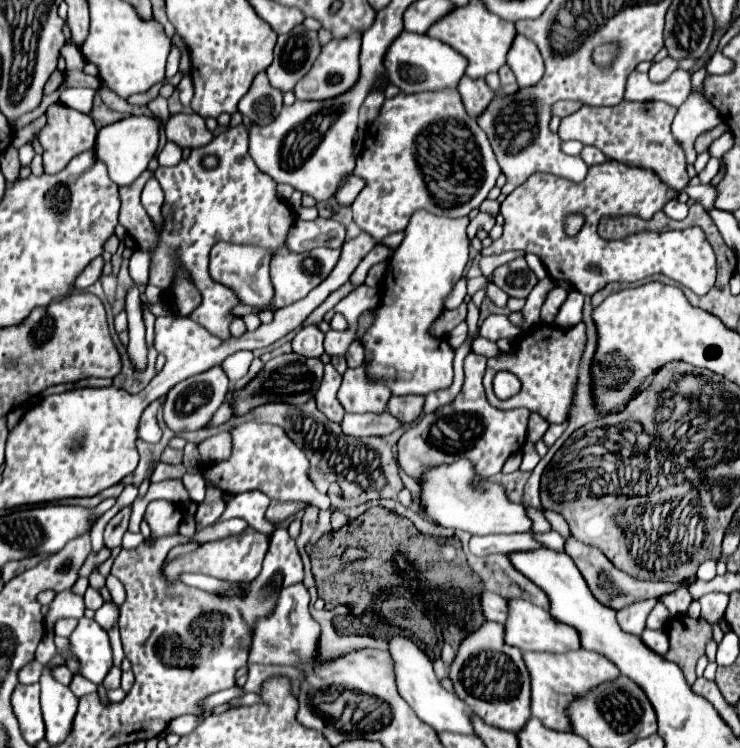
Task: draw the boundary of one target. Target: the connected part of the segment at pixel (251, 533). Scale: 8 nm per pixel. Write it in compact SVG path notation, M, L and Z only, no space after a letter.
M247 528L241 536L229 536L229 538L223 538L223 540L205 542L195 552L187 554L187 556L175 558L173 562L169 562L165 566L165 572L163 574L165 574L165 580L167 582L179 580L179 576L185 574L185 572L207 574L207 576L215 576L215 578L231 580L231 582L251 582L261 572L261 564L263 564L268 548L269 538L267 536L261 536L253 528Z

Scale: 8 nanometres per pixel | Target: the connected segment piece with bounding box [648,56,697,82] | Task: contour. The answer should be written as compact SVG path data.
M667 56L667 58L663 58L661 62L653 62L651 70L648 71L648 77L651 82L661 82L661 80L665 80L675 68L685 68L685 70L689 70L689 68L693 68L695 64L697 64L697 60L675 60L675 58Z

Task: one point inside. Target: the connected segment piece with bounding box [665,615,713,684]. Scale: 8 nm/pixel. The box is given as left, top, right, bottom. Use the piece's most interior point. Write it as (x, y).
(688, 637)

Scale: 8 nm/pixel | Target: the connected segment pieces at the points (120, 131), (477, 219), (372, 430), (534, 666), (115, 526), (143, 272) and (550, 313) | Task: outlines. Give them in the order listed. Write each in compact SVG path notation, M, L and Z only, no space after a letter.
M127 116L119 122L107 124L97 132L95 156L109 168L109 178L117 186L131 184L143 170L147 170L159 144L159 124L147 116Z
M479 212L473 219L470 220L467 227L467 235L469 240L472 240L476 235L477 227L482 227L487 233L491 231L496 223L496 217L488 213Z
M383 410L381 414L373 414L373 412L345 414L341 428L349 436L387 436L399 428L405 428L405 424L387 410Z
M577 650L577 652L567 652L567 654L525 652L523 656L531 674L531 712L547 728L559 730L559 732L573 730L573 724L569 722L569 706L579 696L583 696L585 692L591 692L595 686L603 682L611 682L619 678L617 666L605 660L605 656L589 652L589 650Z
M131 504L125 506L123 510L119 510L109 524L105 526L105 546L107 548L117 548L121 546L121 538L127 532L127 524L129 524L129 516L131 516Z
M135 250L133 256L131 256L131 260L129 260L129 272L131 272L131 278L135 280L135 284L139 284L139 282L147 284L147 276L149 276L149 254Z
M559 286L549 292L543 306L541 307L540 320L546 324L553 324L559 308L566 300L568 291Z

